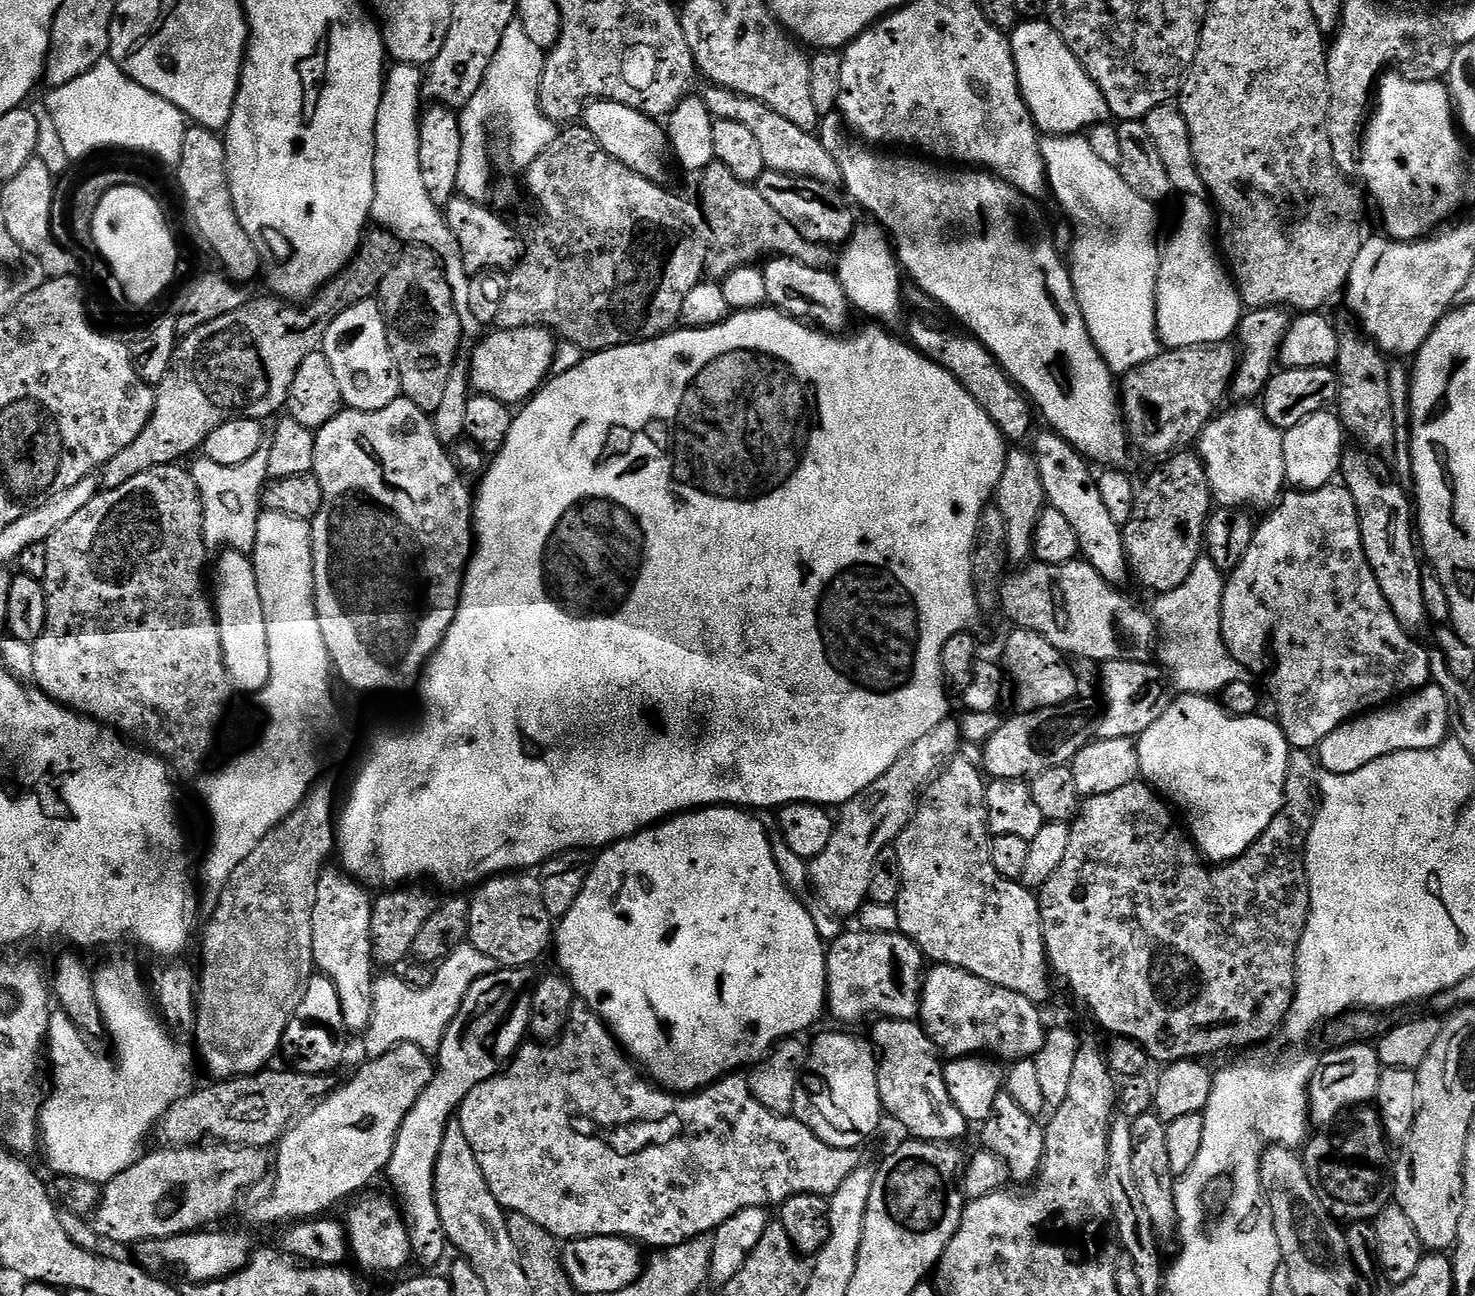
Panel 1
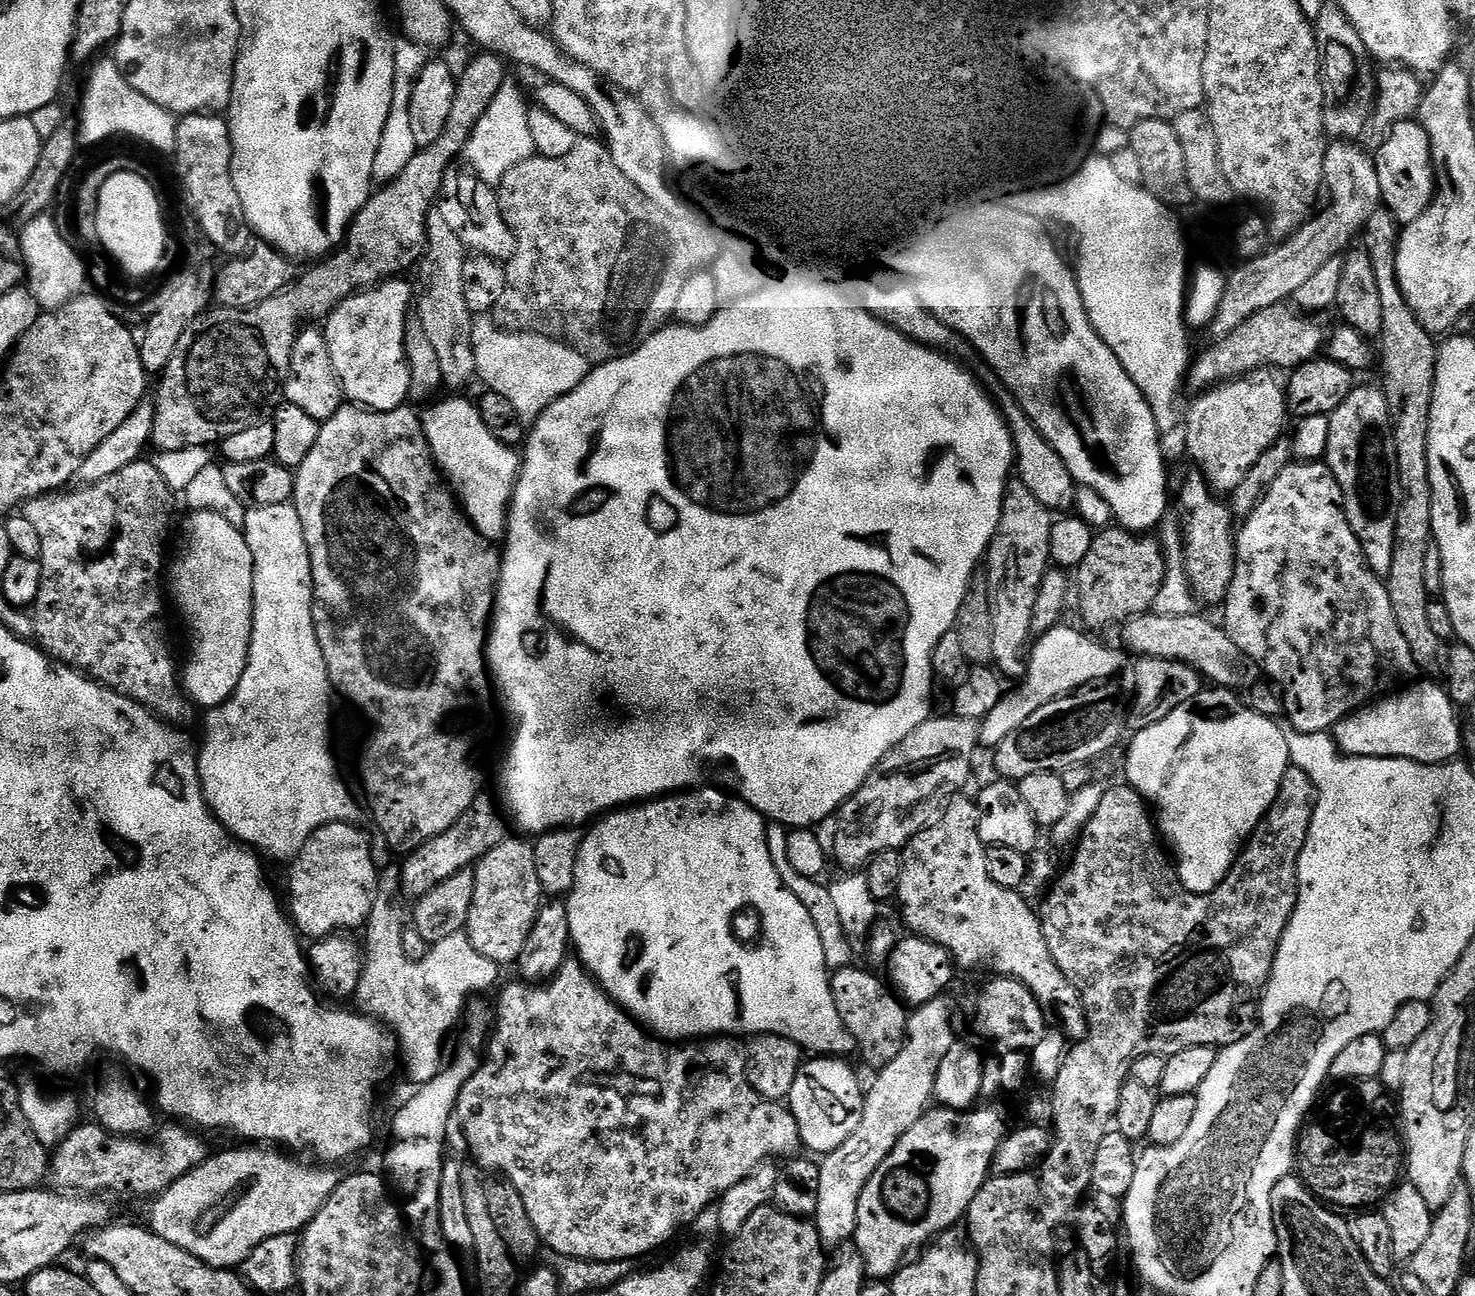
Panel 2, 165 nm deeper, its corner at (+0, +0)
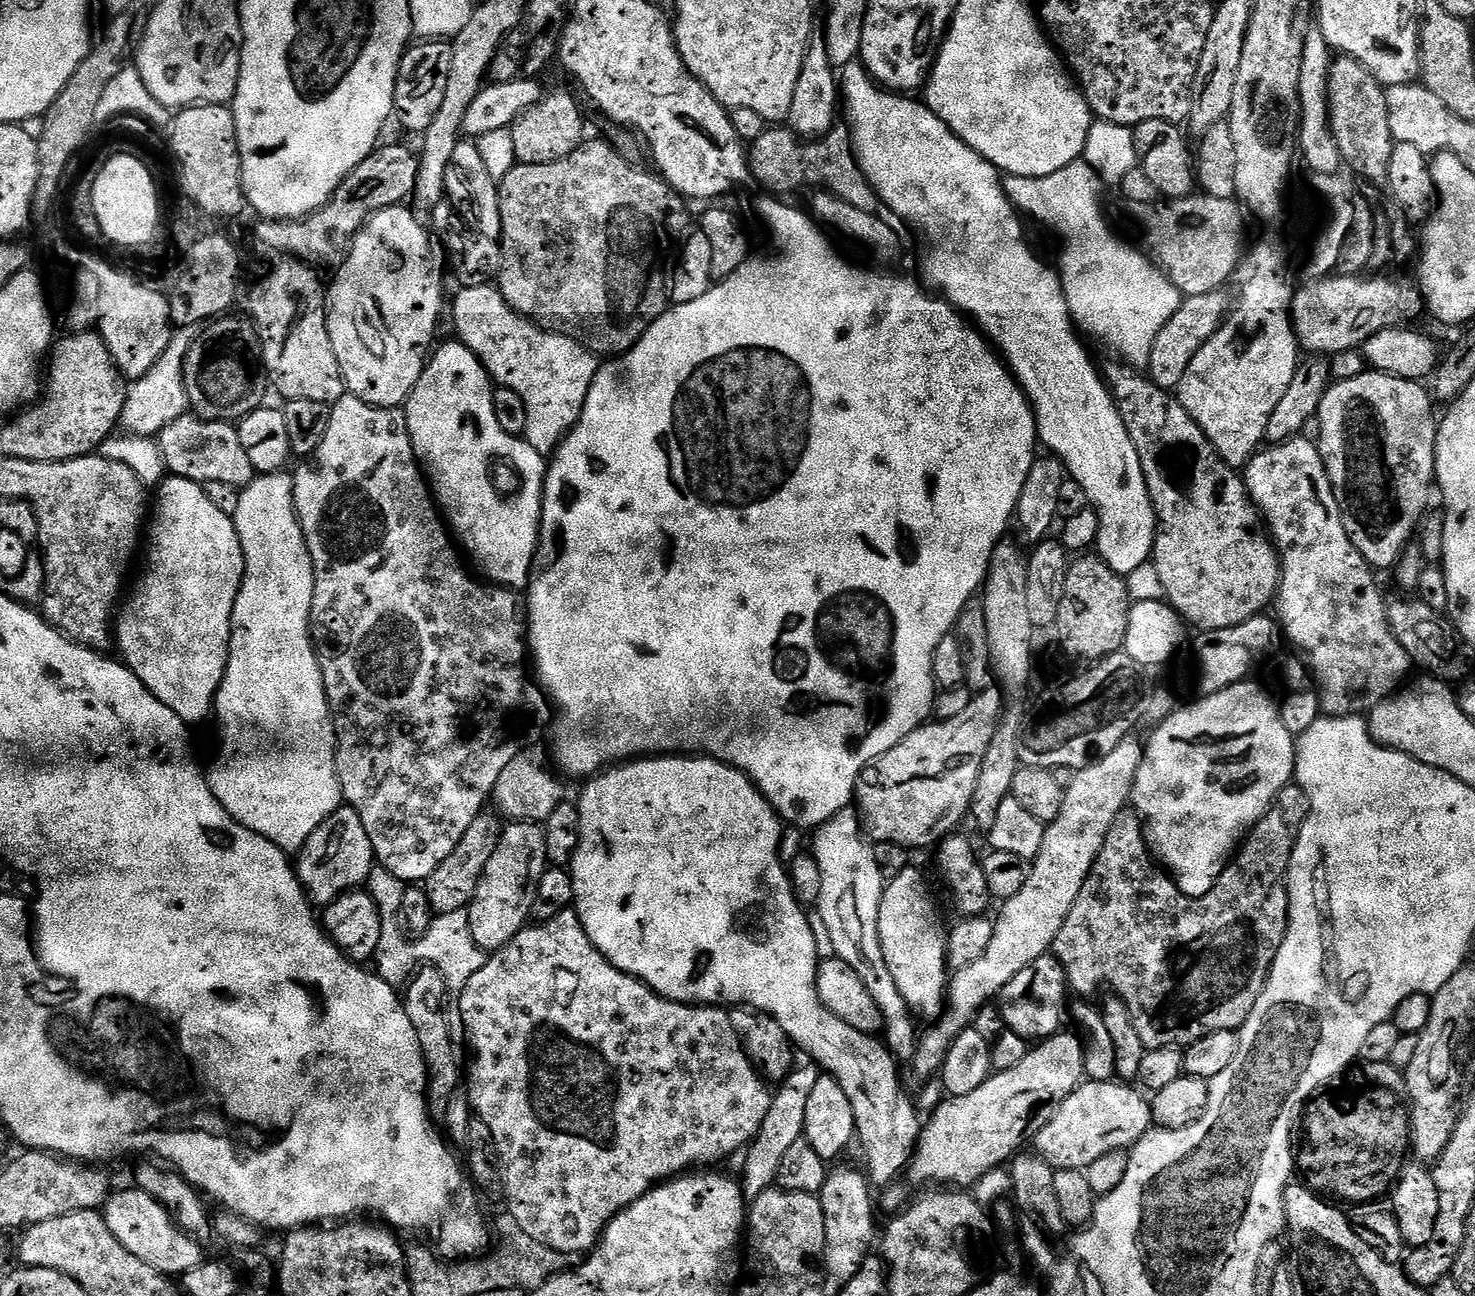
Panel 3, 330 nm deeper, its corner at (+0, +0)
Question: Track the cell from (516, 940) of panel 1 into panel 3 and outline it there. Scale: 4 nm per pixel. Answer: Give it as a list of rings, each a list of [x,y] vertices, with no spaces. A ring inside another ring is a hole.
[[[509,823],[500,835],[494,858],[486,862],[486,870],[478,882],[472,902],[466,911],[474,942],[491,954],[506,948],[508,943],[529,923],[532,904],[536,901],[538,882],[548,864],[546,838],[540,824]]]

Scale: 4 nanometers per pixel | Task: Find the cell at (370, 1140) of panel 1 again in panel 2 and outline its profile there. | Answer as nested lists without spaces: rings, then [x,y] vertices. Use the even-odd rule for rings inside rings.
[[[236,1146],[240,1148],[232,1148],[229,1152],[220,1152],[209,1155],[196,1168],[190,1169],[182,1178],[178,1178],[178,1182],[174,1182],[159,1196],[151,1201],[152,1204],[152,1224],[151,1231],[158,1234],[158,1238],[166,1238],[166,1242],[170,1242],[174,1246],[178,1246],[182,1250],[186,1250],[194,1258],[198,1258],[204,1264],[209,1264],[211,1268],[226,1268],[236,1270],[243,1265],[245,1258],[254,1250],[254,1246],[258,1246],[262,1242],[266,1242],[266,1238],[274,1238],[278,1234],[296,1234],[303,1230],[312,1219],[318,1214],[318,1210],[322,1210],[324,1203],[330,1198],[330,1194],[334,1194],[334,1190],[340,1185],[342,1179],[341,1173],[336,1173],[337,1169],[332,1166],[316,1166],[320,1168],[311,1168],[308,1164],[299,1164],[291,1155],[285,1154],[280,1150],[273,1150],[268,1146]]]

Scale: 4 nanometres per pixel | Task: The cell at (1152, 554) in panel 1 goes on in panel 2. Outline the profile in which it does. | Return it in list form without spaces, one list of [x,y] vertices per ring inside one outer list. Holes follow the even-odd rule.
[[[1109,526],[1097,531],[1086,558],[1082,558],[1079,568],[1074,572],[1074,592],[1080,595],[1081,618],[1092,628],[1108,628],[1115,620],[1127,622],[1133,616],[1143,616],[1158,598],[1166,574],[1166,552],[1155,535],[1137,534],[1121,526]]]

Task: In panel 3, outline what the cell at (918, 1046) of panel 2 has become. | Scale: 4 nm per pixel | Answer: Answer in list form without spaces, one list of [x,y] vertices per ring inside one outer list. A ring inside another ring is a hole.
[[[1136,738],[1118,742],[1110,754],[1095,760],[1088,768],[1079,769],[1074,782],[1064,790],[1062,810],[1058,818],[1044,829],[1042,850],[1038,850],[1032,861],[1032,873],[1026,886],[1022,886],[1014,898],[999,905],[1000,913],[994,916],[993,937],[985,953],[977,961],[961,963],[951,973],[943,1014],[931,1026],[925,1027],[928,1029],[925,1032],[923,1029],[916,1041],[910,1067],[914,1075],[921,1076],[921,1081],[931,1081],[941,1071],[955,1039],[973,1027],[979,1011],[999,997],[1014,974],[1022,974],[1030,962],[1049,955],[1053,942],[1058,938],[1058,930],[1062,930],[1086,878],[1092,872],[1110,826],[1129,803],[1132,783],[1136,780],[1144,750],[1145,745],[1141,741],[1139,744]]]

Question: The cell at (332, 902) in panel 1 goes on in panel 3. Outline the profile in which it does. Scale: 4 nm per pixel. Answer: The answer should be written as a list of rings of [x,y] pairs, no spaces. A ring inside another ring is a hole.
[[[341,806],[333,816],[326,818],[314,834],[300,849],[294,867],[301,885],[311,903],[316,906],[327,906],[337,900],[344,892],[359,889],[367,881],[374,865],[376,855],[370,846],[366,826],[353,808]]]

